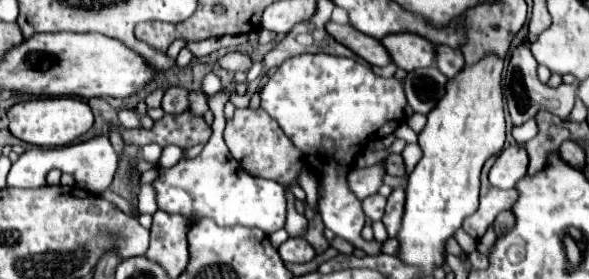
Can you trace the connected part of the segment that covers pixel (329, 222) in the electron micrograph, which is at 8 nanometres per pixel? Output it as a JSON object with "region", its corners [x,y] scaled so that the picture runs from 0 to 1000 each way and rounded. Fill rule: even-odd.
{"region":[[[562,194],[487,208],[443,323],[443,387],[474,437],[484,487],[514,545],[518,573],[528,581],[528,616],[542,638],[542,767],[552,817],[613,896],[626,882],[613,853],[620,767],[613,717],[589,674],[593,609],[579,602],[599,581],[630,487],[640,502],[667,480],[688,430],[688,373],[684,301],[674,280],[637,272],[626,237]]]}

